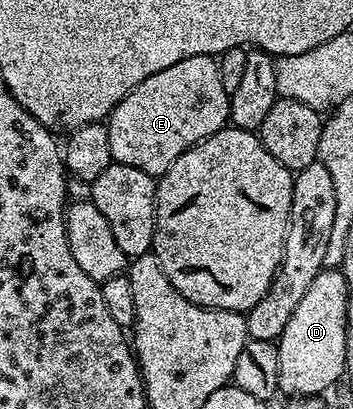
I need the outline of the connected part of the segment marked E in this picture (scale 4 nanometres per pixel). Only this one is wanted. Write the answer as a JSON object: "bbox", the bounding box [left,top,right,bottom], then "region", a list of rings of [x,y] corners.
{"bbox":[106,54,230,176],"region":[[[209,54],[188,56],[180,60],[180,64],[172,64],[172,68],[164,68],[164,72],[148,76],[148,80],[136,84],[136,88],[132,88],[128,96],[124,96],[120,104],[116,104],[106,122],[108,144],[112,144],[113,161],[128,164],[132,168],[140,168],[140,172],[161,176],[189,146],[203,142],[217,130],[223,129],[229,120],[230,95],[224,92],[224,84],[220,84],[217,57]]]}

